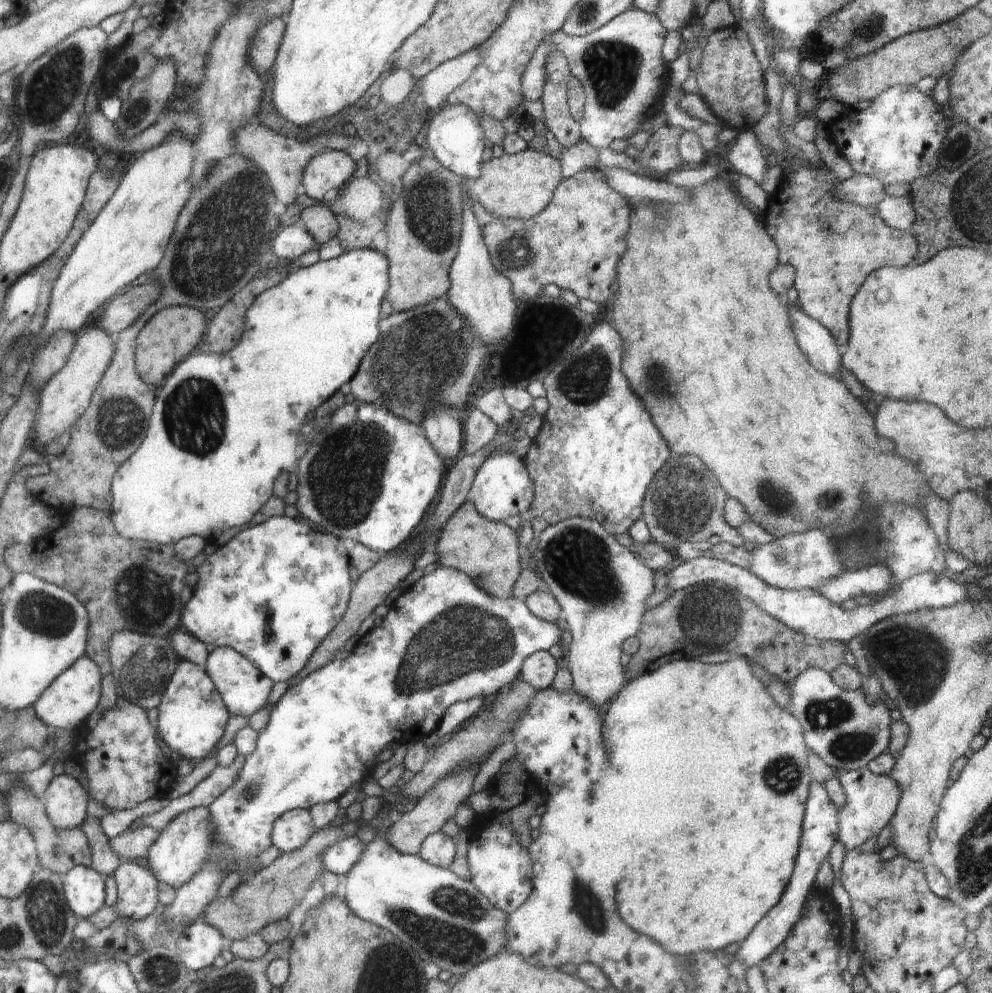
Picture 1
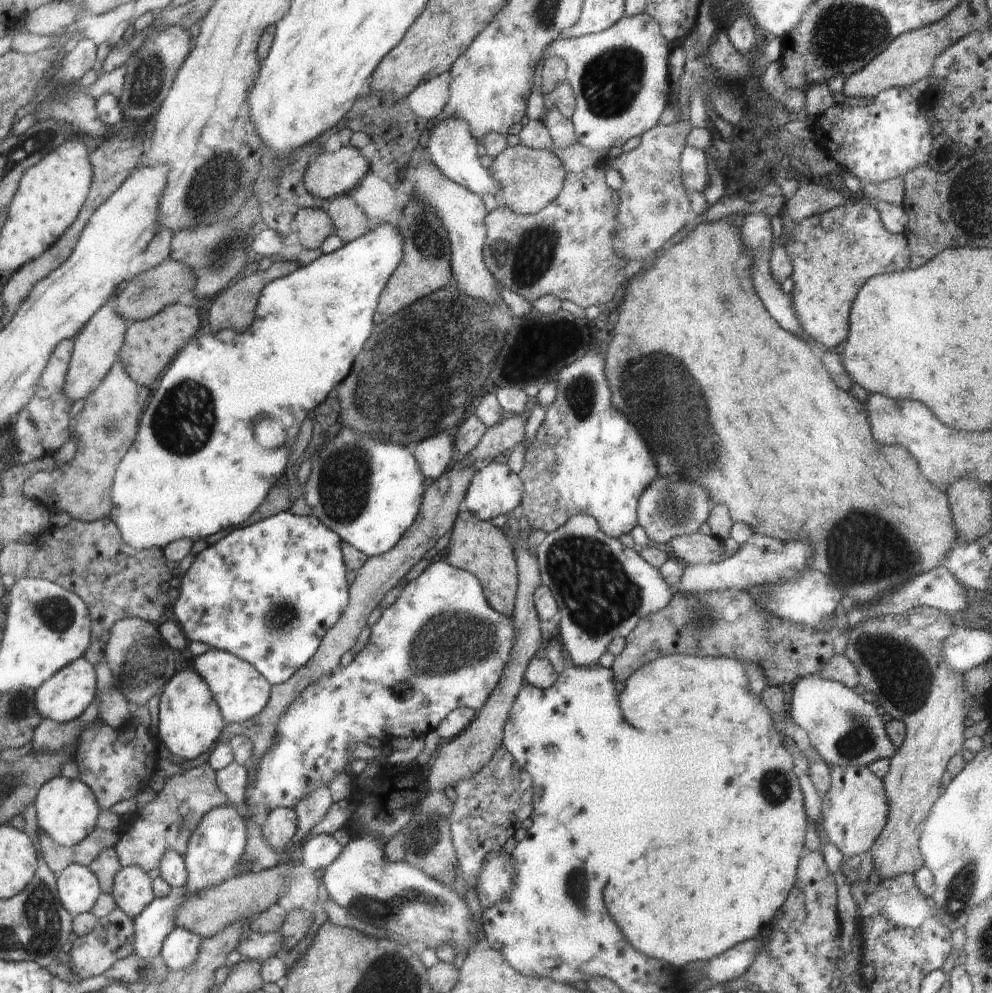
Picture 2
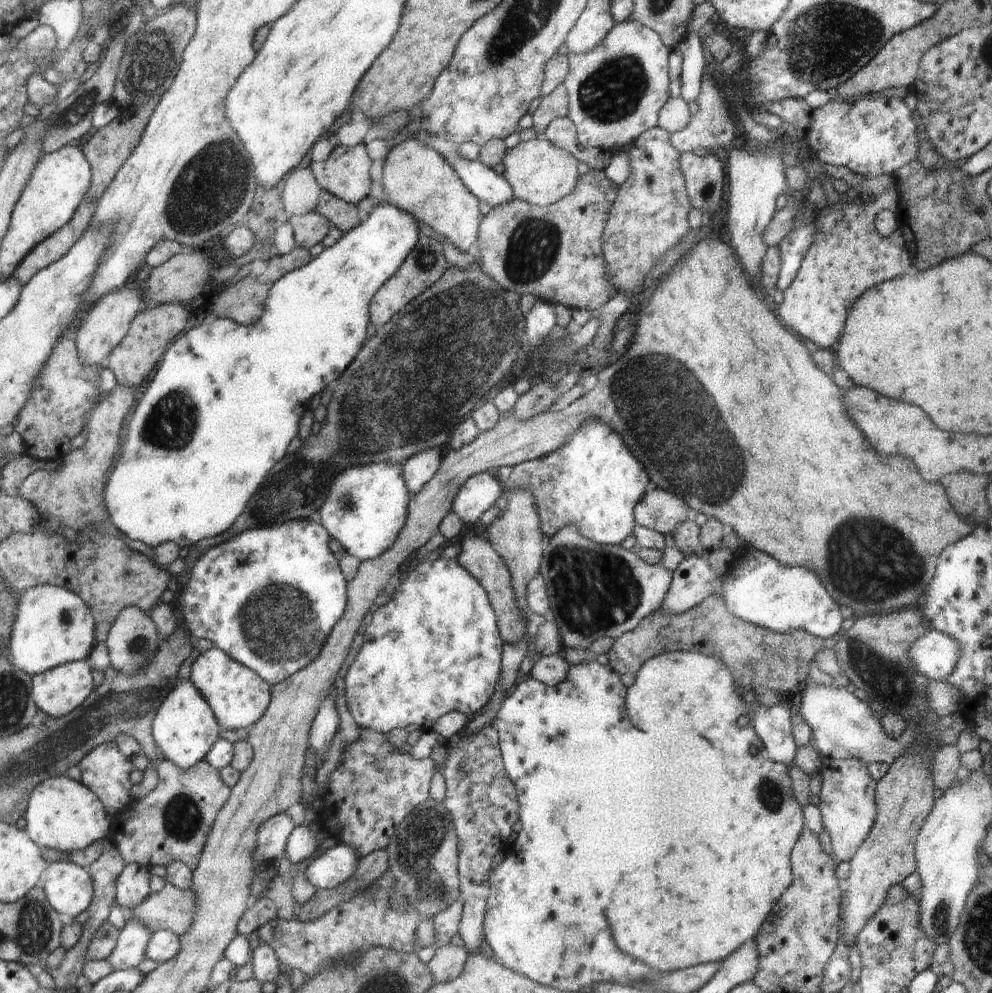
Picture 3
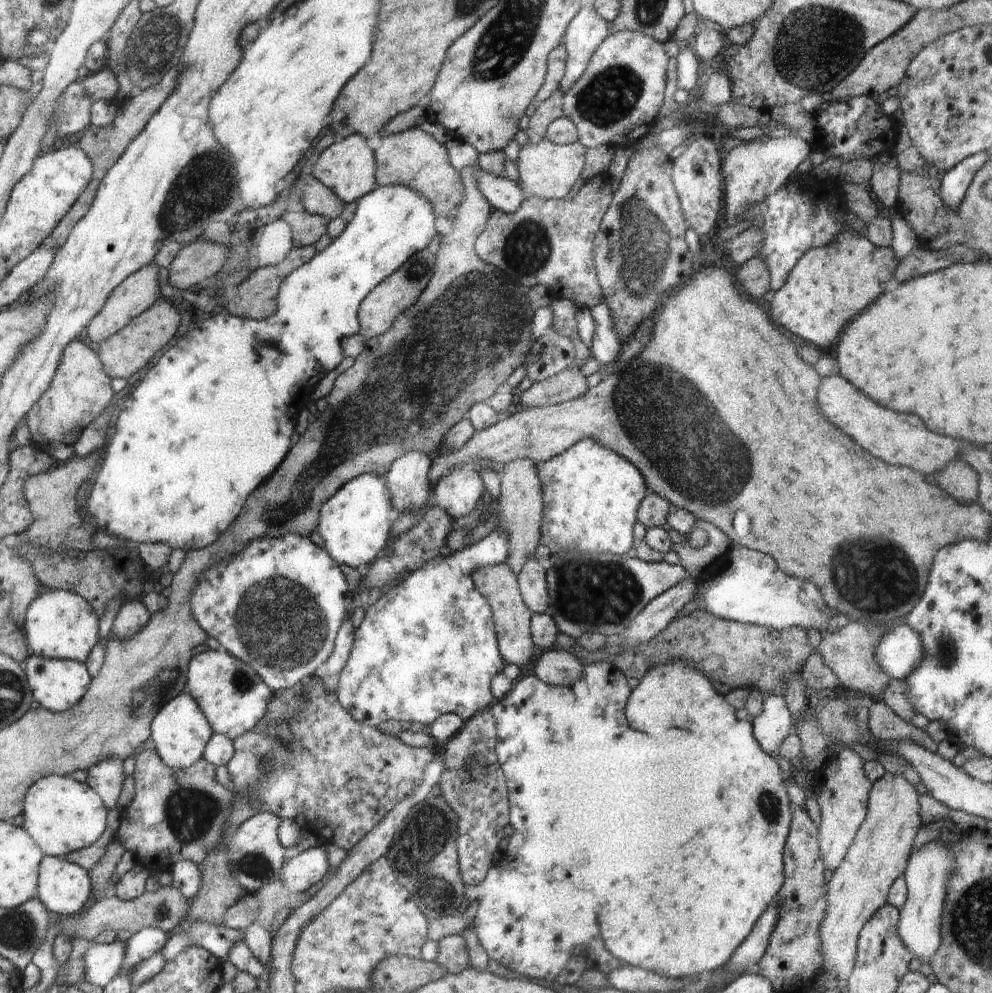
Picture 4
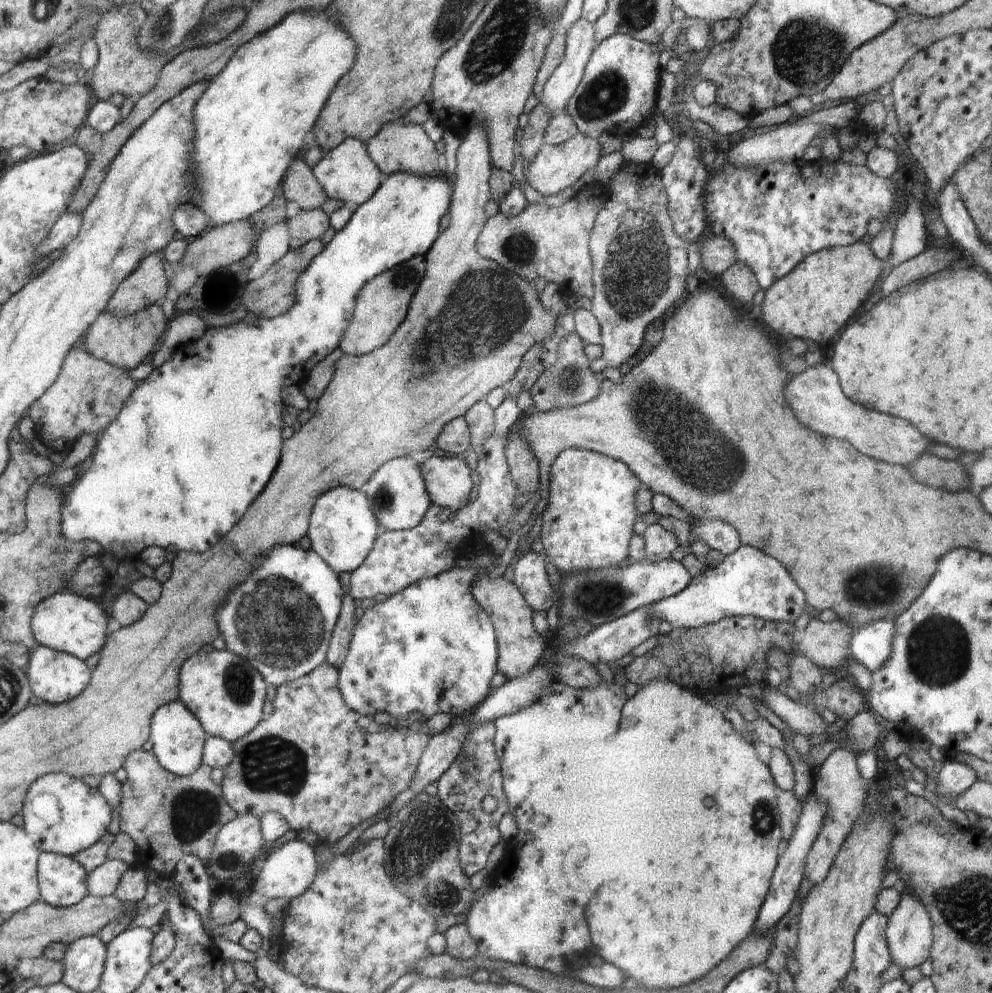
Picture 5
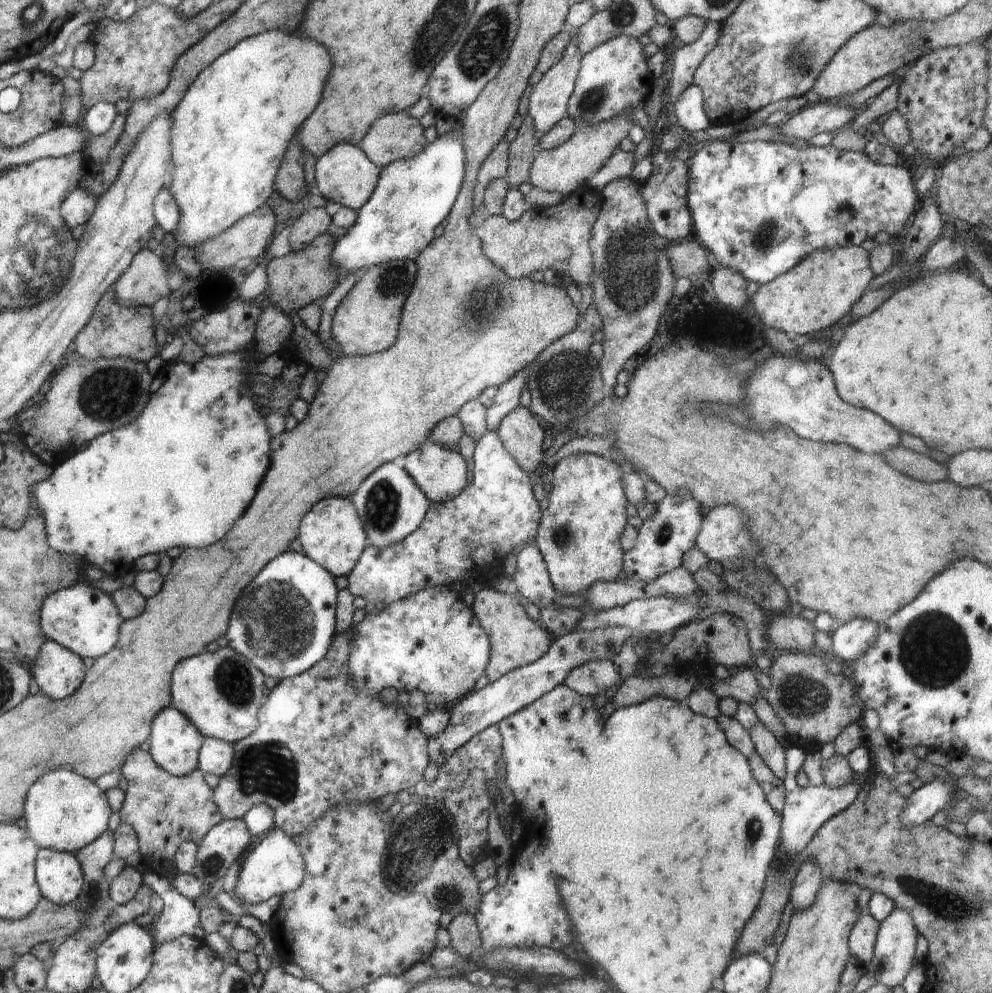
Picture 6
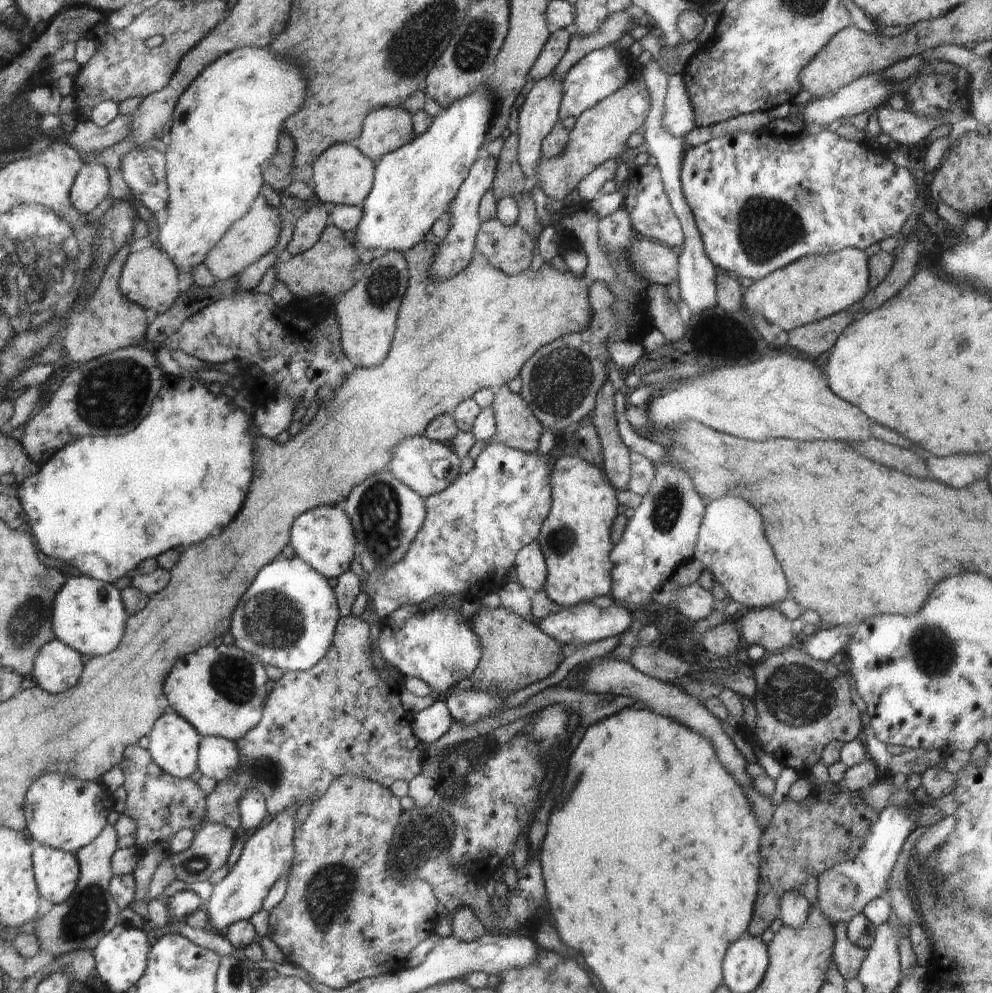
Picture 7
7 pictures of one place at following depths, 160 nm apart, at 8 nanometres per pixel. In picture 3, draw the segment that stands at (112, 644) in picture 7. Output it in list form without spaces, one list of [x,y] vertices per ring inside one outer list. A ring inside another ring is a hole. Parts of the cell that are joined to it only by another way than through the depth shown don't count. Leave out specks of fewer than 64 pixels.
[[[48,583],[32,585],[19,594],[16,618],[5,650],[12,666],[33,677],[34,675],[42,675],[43,672],[50,671],[60,665],[89,658],[88,654],[90,654],[94,640],[96,640],[94,620],[88,610],[89,606],[86,606],[82,599],[83,597],[79,593],[74,594],[74,591],[70,589]]]

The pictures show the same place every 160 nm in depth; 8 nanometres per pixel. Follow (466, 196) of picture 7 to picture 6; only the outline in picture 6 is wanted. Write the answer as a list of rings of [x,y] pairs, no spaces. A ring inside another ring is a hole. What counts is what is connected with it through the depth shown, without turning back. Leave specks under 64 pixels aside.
[[[505,136],[500,139],[500,142],[496,144],[479,168],[475,186],[473,213],[483,204],[484,191],[486,190],[487,184],[490,184],[494,179],[505,179],[507,177],[510,143],[506,139]]]

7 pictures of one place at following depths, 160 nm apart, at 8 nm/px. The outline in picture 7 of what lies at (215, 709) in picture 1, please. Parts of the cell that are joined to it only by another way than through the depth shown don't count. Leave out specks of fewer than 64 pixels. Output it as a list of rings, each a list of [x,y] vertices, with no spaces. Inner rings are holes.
[[[173,710],[163,714],[152,727],[148,750],[153,761],[176,778],[191,777],[196,772],[200,732]]]

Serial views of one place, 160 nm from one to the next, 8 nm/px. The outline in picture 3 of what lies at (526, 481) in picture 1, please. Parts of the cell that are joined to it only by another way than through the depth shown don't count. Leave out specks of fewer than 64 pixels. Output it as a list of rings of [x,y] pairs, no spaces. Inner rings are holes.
[[[484,471],[468,477],[453,502],[452,512],[464,523],[476,522],[483,512],[495,505],[500,495],[506,495],[494,471]]]

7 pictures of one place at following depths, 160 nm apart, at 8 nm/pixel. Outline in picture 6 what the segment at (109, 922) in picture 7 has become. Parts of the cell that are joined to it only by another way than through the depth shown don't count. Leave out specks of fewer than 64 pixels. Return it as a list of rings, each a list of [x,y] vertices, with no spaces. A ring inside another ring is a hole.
[[[107,830],[88,846],[75,852],[82,862],[84,884],[76,900],[83,910],[81,930],[92,929],[107,922],[112,910],[117,908],[111,899],[110,884],[104,876],[106,866],[115,856],[114,832]]]

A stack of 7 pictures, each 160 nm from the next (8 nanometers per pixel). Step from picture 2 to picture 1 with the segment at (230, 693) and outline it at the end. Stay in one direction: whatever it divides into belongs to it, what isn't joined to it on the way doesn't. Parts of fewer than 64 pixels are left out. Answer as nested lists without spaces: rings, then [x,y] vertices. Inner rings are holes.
[[[229,646],[216,647],[215,650],[212,650],[212,653],[208,655],[204,669],[215,681],[216,688],[232,714],[254,715],[256,710],[262,709],[268,700],[268,696],[270,696],[273,680],[267,677],[256,664],[248,660],[242,653],[236,652],[236,649]]]

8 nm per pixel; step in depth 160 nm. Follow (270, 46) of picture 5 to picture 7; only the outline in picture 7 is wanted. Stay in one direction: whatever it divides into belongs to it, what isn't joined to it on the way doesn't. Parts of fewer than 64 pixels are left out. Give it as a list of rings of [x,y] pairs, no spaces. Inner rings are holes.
[[[240,47],[228,54],[219,56],[214,63],[200,74],[198,79],[192,82],[191,86],[179,98],[174,112],[174,126],[171,127],[169,132],[170,143],[165,152],[169,197],[167,217],[160,223],[158,244],[160,244],[160,250],[164,251],[176,263],[176,268],[179,268],[186,285],[192,283],[189,281],[191,270],[203,262],[208,252],[218,244],[218,241],[223,238],[230,226],[238,219],[242,219],[254,204],[255,199],[260,194],[260,190],[262,190],[262,186],[264,186],[262,172],[268,168],[272,156],[277,151],[278,136],[282,132],[282,122],[288,116],[292,116],[292,114],[296,114],[300,110],[300,106],[304,102],[304,90],[306,90],[306,82],[304,82],[300,66],[296,62],[292,62],[286,56],[278,56],[272,50],[268,50],[268,48]]]

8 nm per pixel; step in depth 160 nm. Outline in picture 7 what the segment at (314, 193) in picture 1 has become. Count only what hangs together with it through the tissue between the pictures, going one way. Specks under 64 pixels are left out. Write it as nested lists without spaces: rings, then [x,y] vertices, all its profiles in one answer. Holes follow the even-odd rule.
[[[354,143],[333,144],[313,164],[315,194],[321,204],[362,207],[373,185],[375,165]]]

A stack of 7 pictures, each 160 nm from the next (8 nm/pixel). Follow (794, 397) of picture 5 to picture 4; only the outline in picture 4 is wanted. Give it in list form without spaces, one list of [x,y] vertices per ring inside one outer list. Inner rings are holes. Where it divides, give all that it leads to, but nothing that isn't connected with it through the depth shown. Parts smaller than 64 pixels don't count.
[[[839,374],[820,378],[820,382],[822,388],[820,388],[818,402],[822,412],[828,416],[828,420],[832,420],[840,430],[852,436],[872,456],[882,458],[888,464],[902,464],[918,470],[920,474],[932,474],[942,470],[949,460],[959,459],[962,448],[966,446],[964,441],[932,434],[924,426],[924,422],[914,414],[906,414],[906,412],[900,414],[890,408],[878,406]]]

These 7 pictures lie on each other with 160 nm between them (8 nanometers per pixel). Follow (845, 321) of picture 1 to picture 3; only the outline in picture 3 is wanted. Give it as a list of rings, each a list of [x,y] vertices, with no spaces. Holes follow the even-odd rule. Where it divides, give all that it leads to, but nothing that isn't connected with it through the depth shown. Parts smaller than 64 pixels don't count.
[[[888,186],[876,198],[868,198],[868,202],[829,203],[818,213],[814,221],[814,242],[806,251],[794,280],[784,291],[784,300],[778,304],[780,318],[786,326],[820,348],[830,348],[841,337],[848,308],[856,298],[874,284],[899,276],[912,276],[916,272],[902,233],[896,230],[889,237],[883,237],[875,227],[878,213],[897,205],[896,190]]]

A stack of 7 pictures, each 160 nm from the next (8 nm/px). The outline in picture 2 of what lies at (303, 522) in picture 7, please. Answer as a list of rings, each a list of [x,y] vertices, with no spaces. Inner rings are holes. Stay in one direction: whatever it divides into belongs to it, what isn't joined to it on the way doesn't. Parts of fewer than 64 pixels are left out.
[[[342,428],[314,456],[312,472],[308,476],[308,482],[303,486],[303,494],[308,506],[312,508],[312,515],[368,557],[378,557],[389,552],[416,521],[422,505],[424,488],[428,483],[411,452],[409,446],[378,442],[368,434]]]

